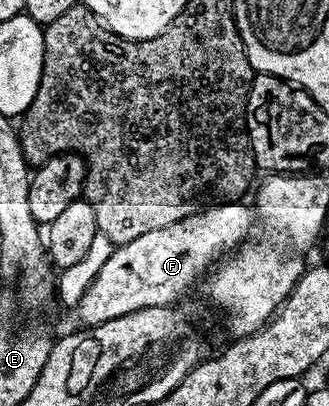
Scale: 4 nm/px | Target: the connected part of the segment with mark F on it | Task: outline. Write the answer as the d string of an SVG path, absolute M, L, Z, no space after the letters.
M220 201L212 205L216 207L197 210L174 225L166 225L166 229L154 229L151 233L142 233L142 237L134 237L134 241L119 244L82 297L78 314L83 326L96 327L147 307L179 304L179 299L199 281L200 274L202 279L217 260L235 252L249 238L254 211L246 204Z

